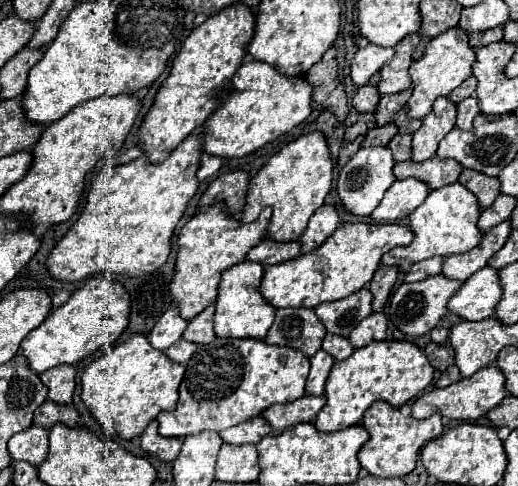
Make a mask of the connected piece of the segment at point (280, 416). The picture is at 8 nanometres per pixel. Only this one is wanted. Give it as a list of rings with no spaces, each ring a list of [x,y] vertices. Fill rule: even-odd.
[[[304,395],[298,401],[286,403],[286,405],[272,405],[262,413],[262,417],[268,421],[272,429],[286,429],[298,423],[314,423],[318,411],[324,407],[326,397],[312,397]]]

